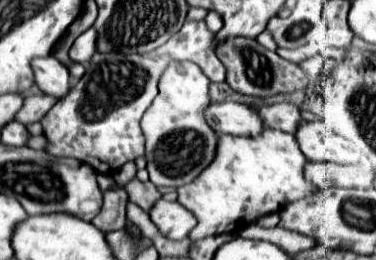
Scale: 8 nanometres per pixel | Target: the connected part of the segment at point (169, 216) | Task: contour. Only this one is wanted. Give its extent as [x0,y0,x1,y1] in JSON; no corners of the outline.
[149,199,195,239]

